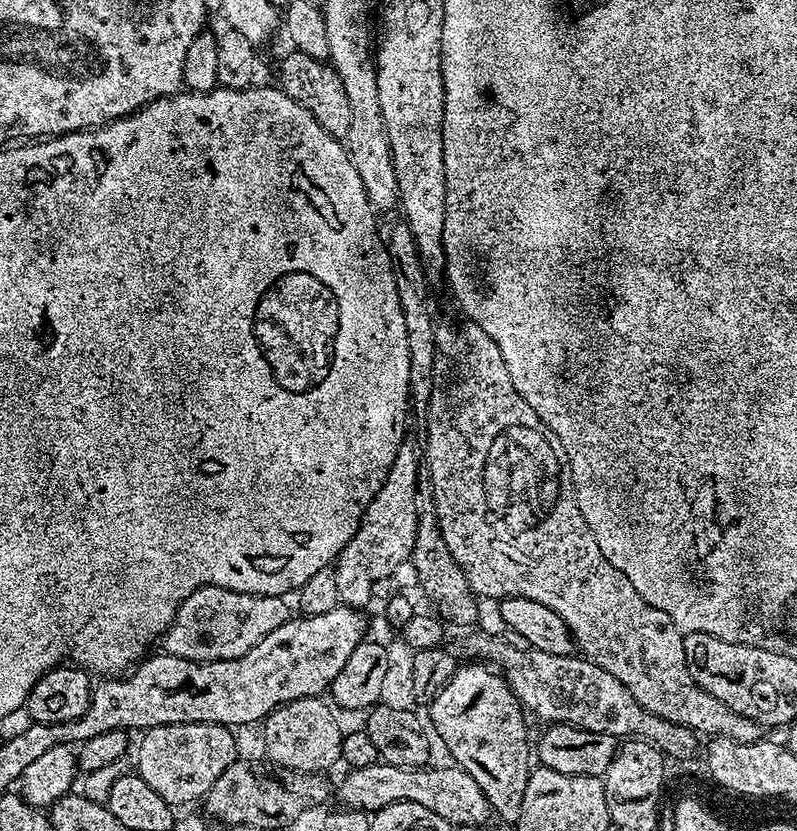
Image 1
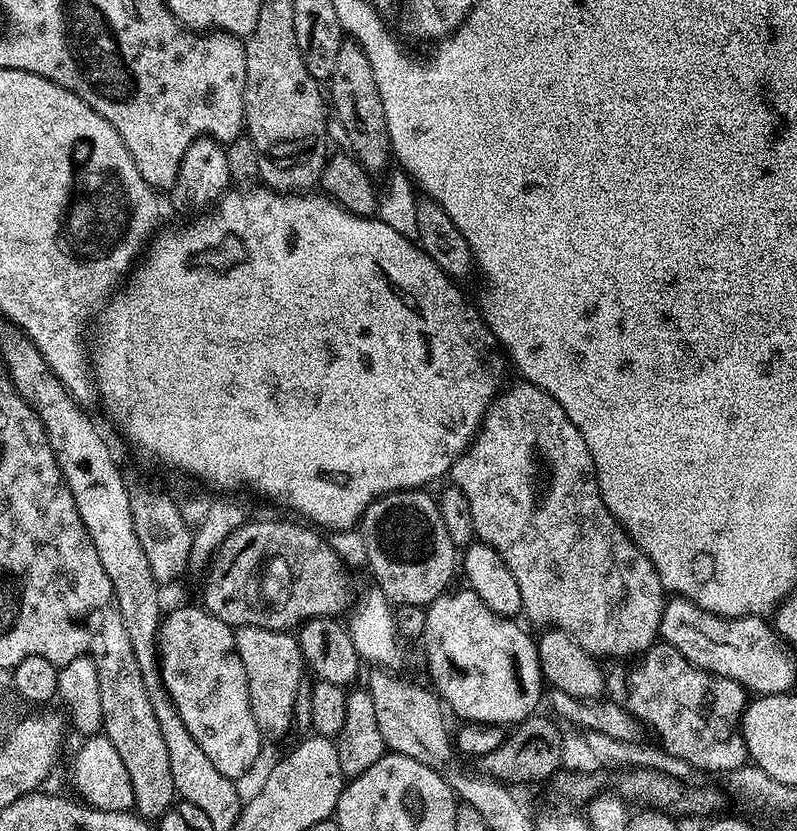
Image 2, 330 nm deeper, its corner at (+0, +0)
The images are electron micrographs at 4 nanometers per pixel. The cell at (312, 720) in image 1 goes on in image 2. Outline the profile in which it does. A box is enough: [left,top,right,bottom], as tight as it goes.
[235,626,306,738]

